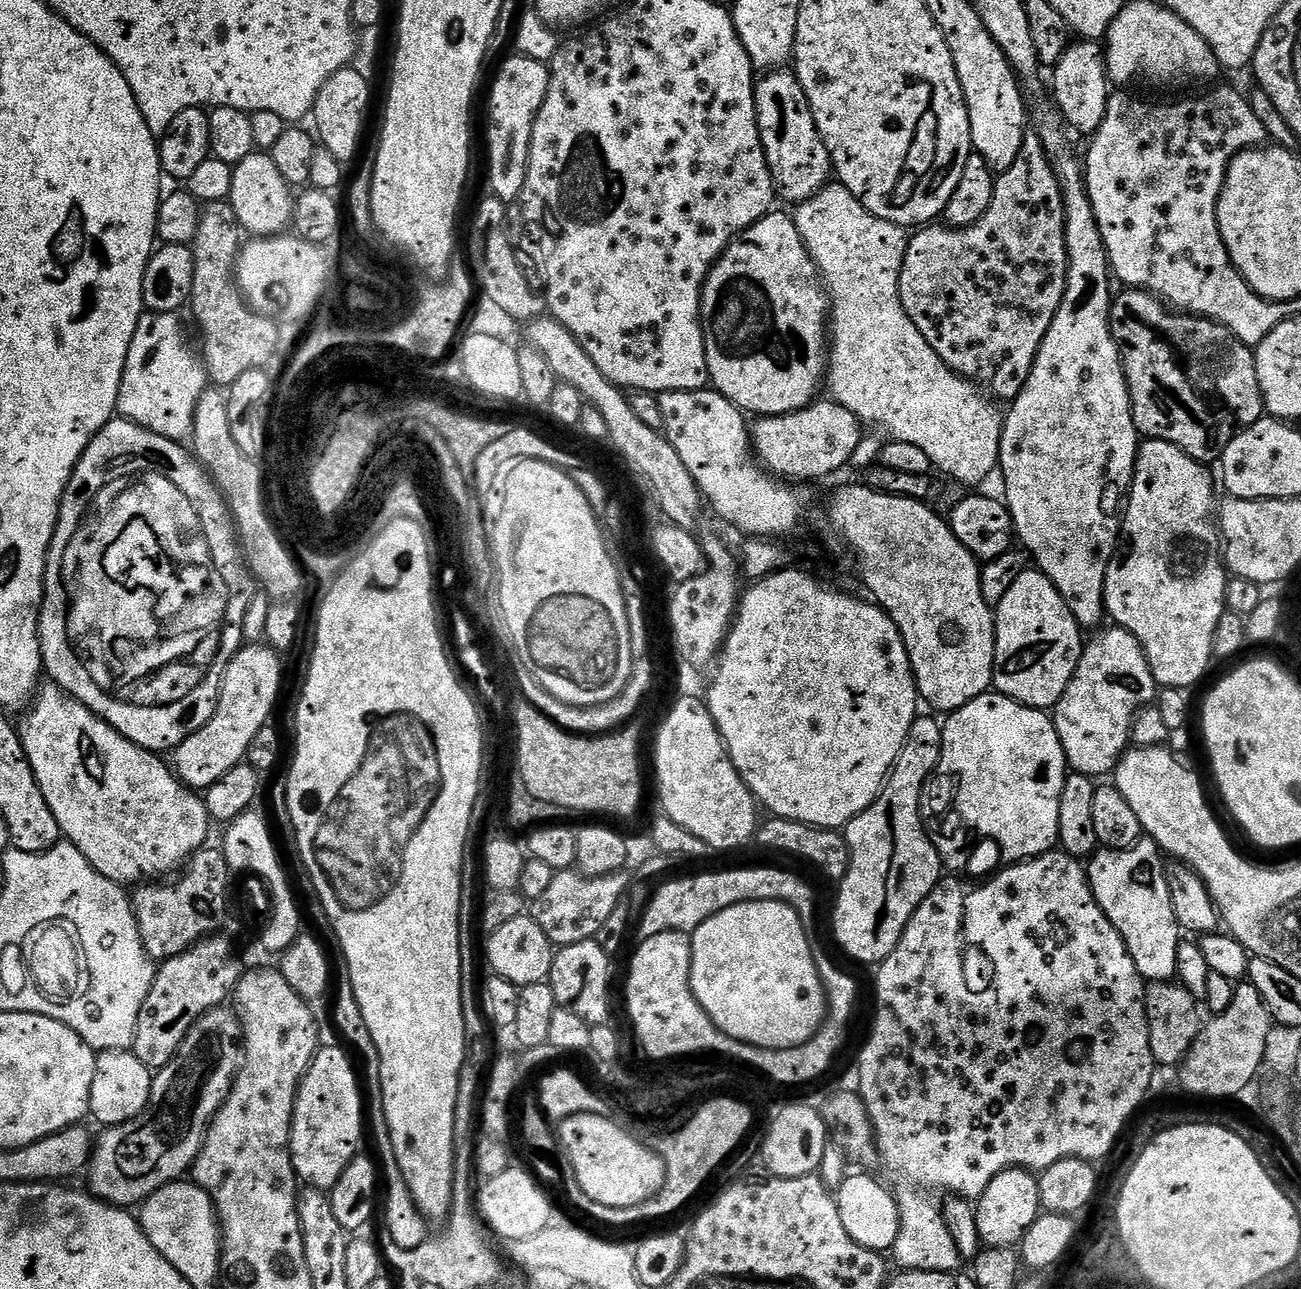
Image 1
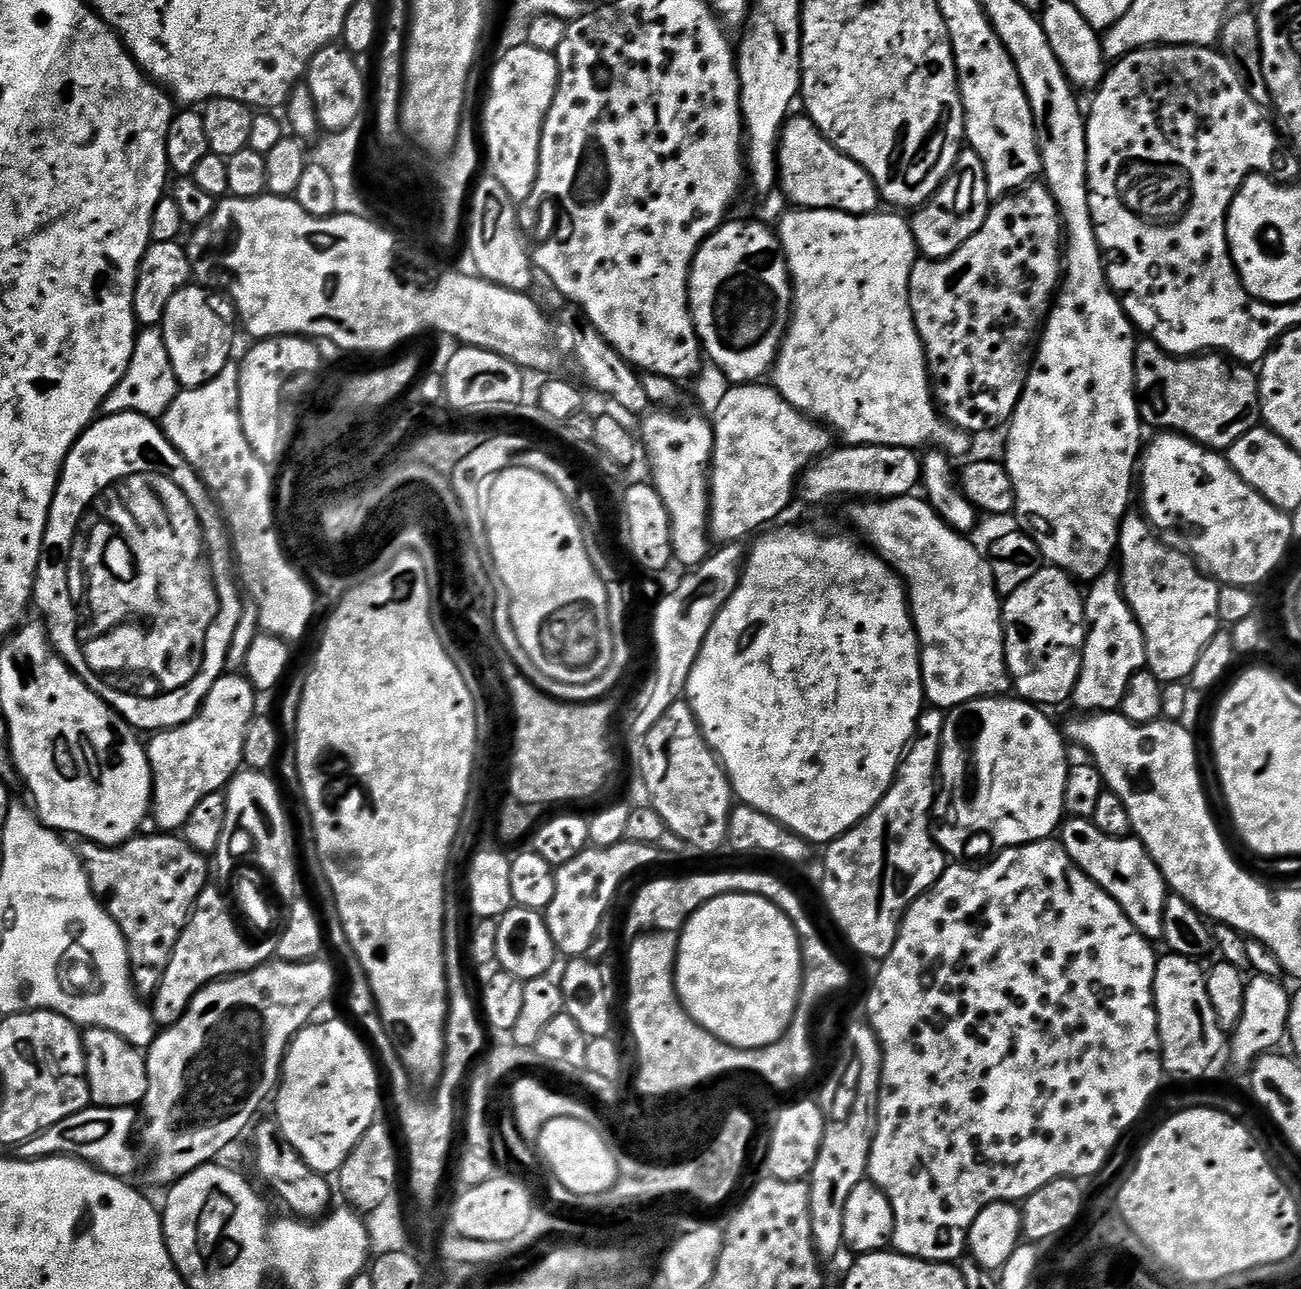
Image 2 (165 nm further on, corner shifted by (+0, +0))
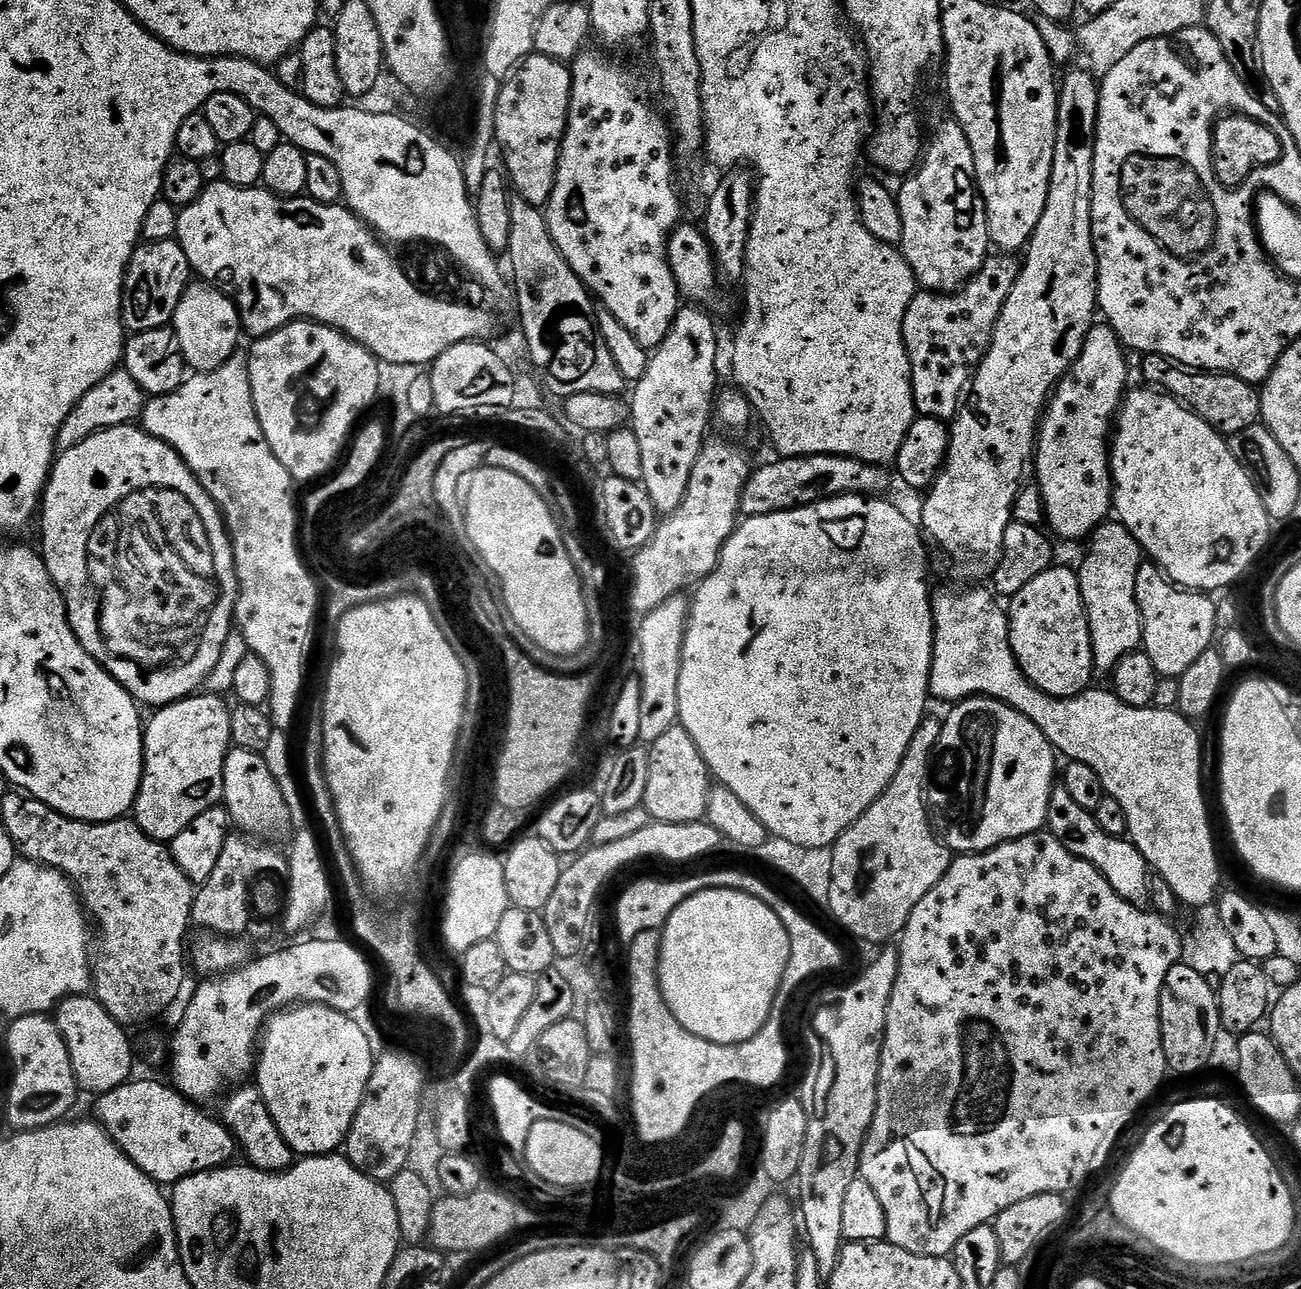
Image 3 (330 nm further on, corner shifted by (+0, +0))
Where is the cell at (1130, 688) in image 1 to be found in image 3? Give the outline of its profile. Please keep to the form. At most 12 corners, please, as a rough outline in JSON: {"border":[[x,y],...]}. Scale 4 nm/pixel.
{"border":[[1105,522],[1078,564],[1092,663],[1141,647],[1140,543]]}

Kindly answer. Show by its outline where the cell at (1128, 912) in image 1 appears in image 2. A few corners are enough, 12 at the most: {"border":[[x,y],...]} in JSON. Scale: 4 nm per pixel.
{"border":[[1091,820],[1058,839],[1144,937],[1163,941],[1170,889],[1141,840]]}

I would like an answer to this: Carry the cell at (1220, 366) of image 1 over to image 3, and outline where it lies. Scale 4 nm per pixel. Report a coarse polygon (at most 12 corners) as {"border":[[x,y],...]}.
{"border":[[1141,361],[1145,385],[1167,392],[1225,438],[1260,420],[1257,385]]}

